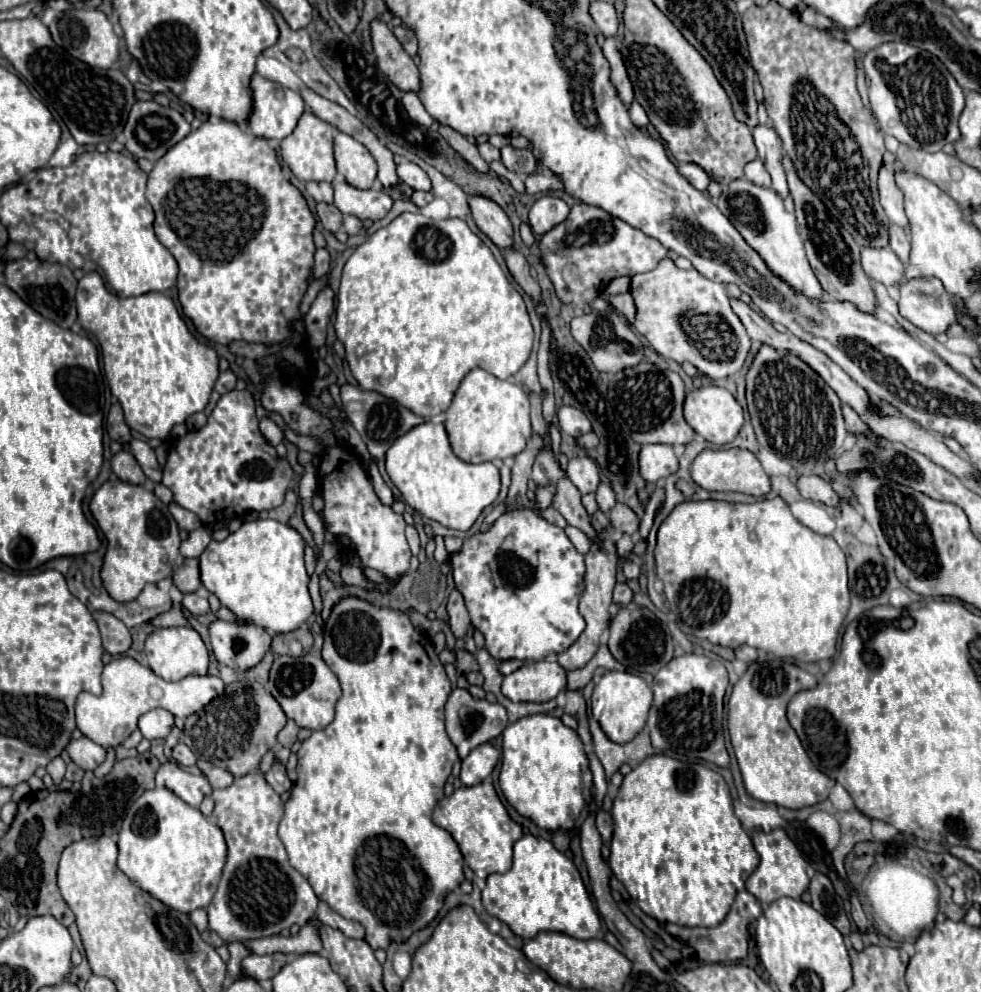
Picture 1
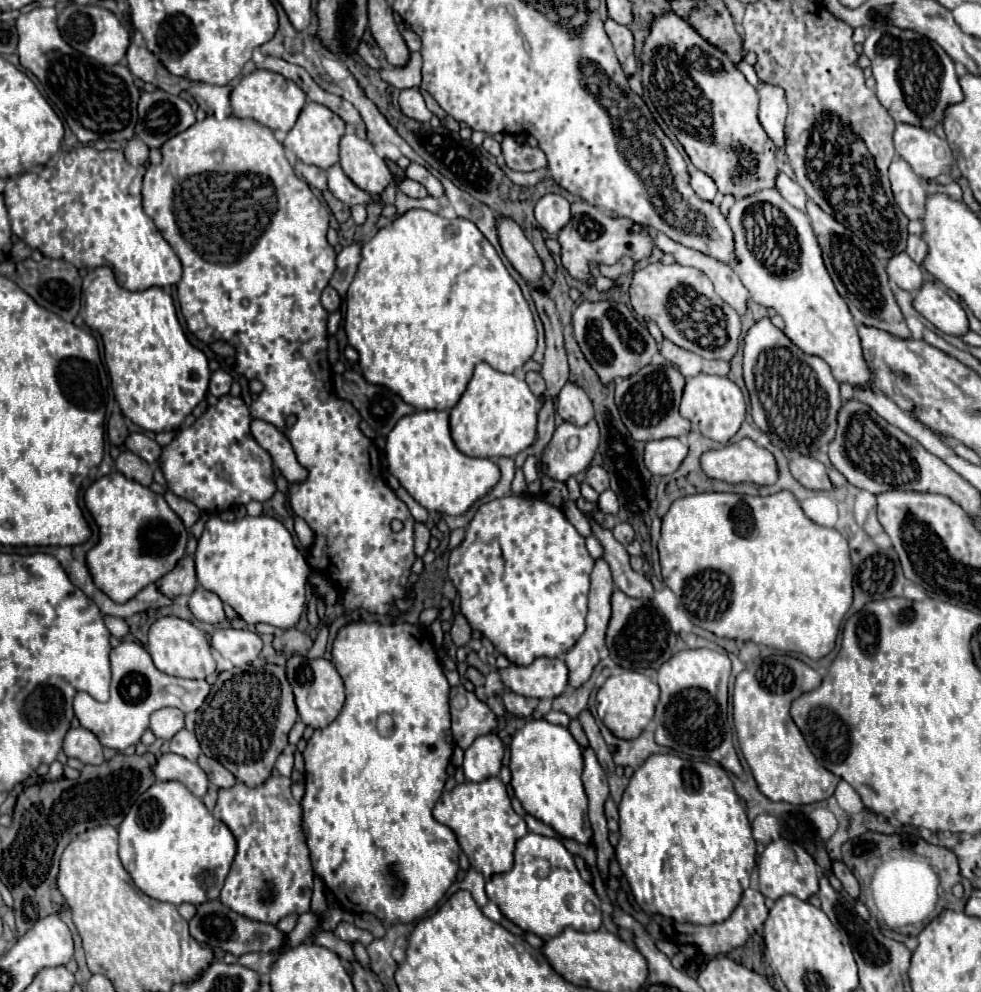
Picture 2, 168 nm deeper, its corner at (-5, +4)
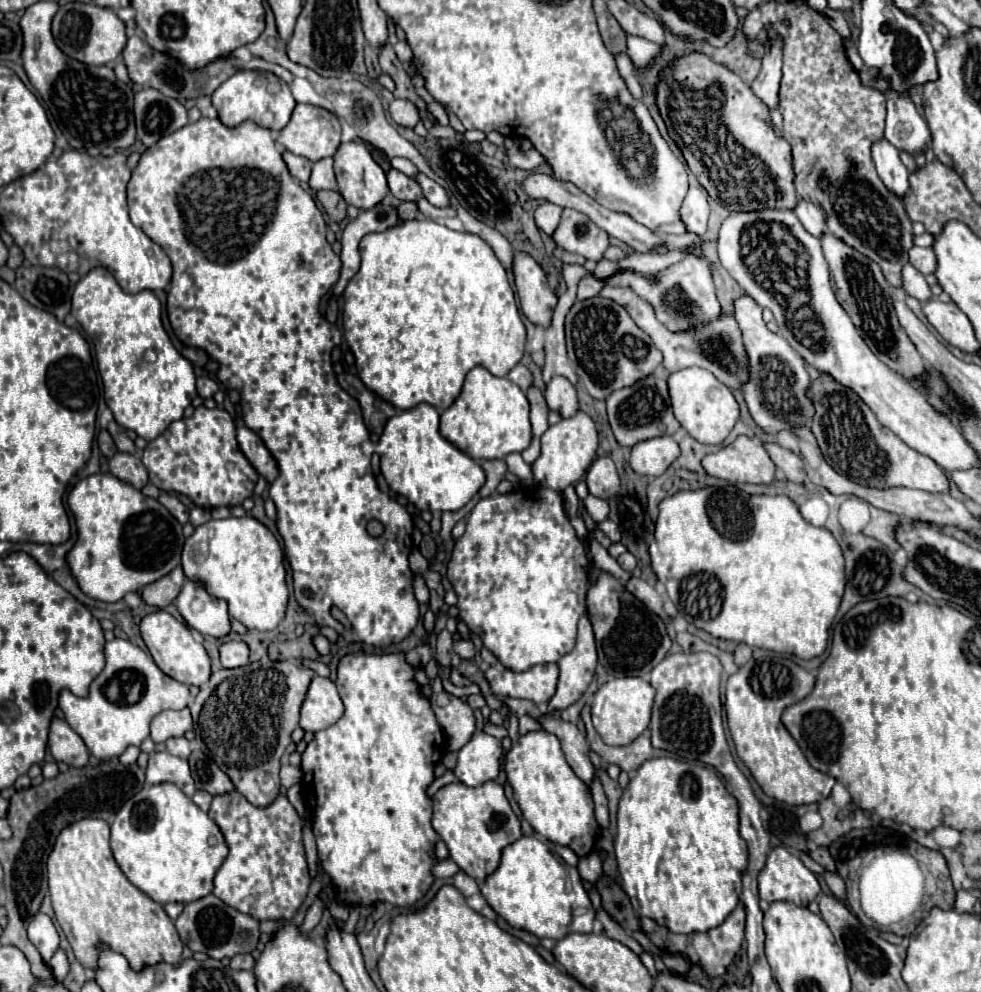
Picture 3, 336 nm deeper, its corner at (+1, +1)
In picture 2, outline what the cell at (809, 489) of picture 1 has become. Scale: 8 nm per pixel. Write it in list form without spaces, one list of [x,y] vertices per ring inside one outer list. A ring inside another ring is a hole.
[[[812,457],[790,459],[790,469],[792,469],[792,477],[798,483],[802,483],[806,489],[812,489],[812,491],[832,489],[832,483],[826,475],[826,467]]]

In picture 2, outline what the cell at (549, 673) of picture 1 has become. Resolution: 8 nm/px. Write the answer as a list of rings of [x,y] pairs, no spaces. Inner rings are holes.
[[[540,657],[528,667],[510,665],[506,669],[500,669],[498,673],[504,687],[522,697],[554,699],[562,695],[568,687],[568,669],[560,657]]]

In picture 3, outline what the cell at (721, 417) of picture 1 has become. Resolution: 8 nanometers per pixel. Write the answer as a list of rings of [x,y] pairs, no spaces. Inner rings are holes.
[[[692,366],[684,368],[676,374],[668,376],[668,388],[672,398],[672,410],[676,420],[686,428],[686,432],[696,438],[702,444],[722,444],[724,438],[730,434],[734,424],[738,422],[738,402],[728,386],[724,386],[720,380],[716,380],[714,374],[710,374],[704,368]]]

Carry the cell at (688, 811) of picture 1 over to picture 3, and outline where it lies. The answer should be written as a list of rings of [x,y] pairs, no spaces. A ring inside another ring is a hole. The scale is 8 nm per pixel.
[[[652,758],[652,760],[646,760],[636,770],[636,776],[630,778],[630,782],[628,782],[628,786],[626,786],[622,798],[620,798],[620,804],[618,804],[618,830],[616,830],[616,838],[614,838],[614,852],[616,852],[616,862],[618,862],[622,890],[628,894],[636,914],[642,916],[642,918],[662,920],[672,932],[690,934],[690,932],[704,932],[704,930],[716,928],[736,908],[736,904],[740,900],[742,874],[744,874],[746,864],[748,864],[748,848],[746,848],[746,842],[742,840],[742,836],[738,832],[738,802],[736,802],[736,798],[732,798],[726,792],[722,780],[710,768],[696,766],[696,764],[686,764],[686,762],[680,762],[680,760],[674,760],[674,758]]]

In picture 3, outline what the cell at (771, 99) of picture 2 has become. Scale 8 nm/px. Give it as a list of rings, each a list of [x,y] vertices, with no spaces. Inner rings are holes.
[[[766,42],[766,54],[762,58],[762,70],[756,80],[750,84],[752,92],[768,106],[768,110],[776,110],[780,102],[780,78],[782,78],[782,58],[780,58],[780,42]]]

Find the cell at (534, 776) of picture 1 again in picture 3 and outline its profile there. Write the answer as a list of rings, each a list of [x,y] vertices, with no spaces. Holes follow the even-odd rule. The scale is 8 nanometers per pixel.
[[[538,730],[520,736],[506,754],[504,770],[514,792],[514,800],[536,834],[560,846],[570,846],[578,856],[586,856],[594,850],[598,824],[594,818],[592,796],[568,766],[560,740],[554,734]]]

